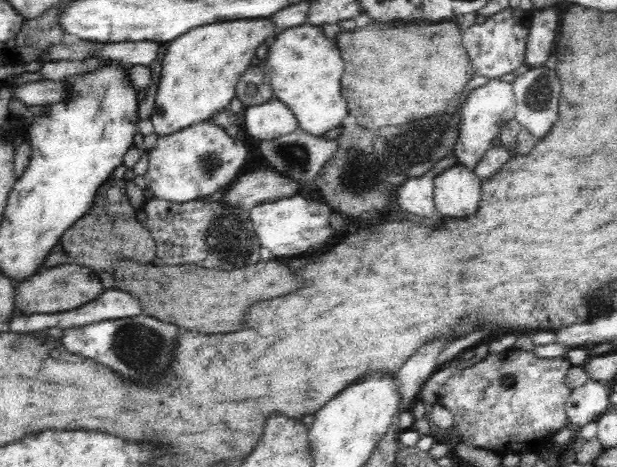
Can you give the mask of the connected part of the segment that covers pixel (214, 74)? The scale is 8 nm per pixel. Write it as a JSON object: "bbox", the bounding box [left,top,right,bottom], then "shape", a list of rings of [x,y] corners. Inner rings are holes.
{"bbox":[151,18,276,136],"shape":[[[270,18],[232,20],[192,28],[169,41],[162,58],[155,105],[151,113],[154,133],[166,136],[192,124],[210,120],[235,102],[238,78],[250,68],[252,58],[266,36],[276,34]]]}

